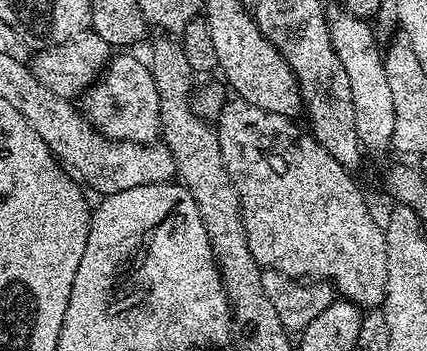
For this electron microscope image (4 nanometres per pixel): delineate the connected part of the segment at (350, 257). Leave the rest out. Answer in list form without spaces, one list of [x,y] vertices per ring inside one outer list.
[[[241,99],[227,100],[222,114],[216,120],[218,138],[220,139],[220,151],[224,155],[224,163],[228,167],[228,175],[232,175],[232,183],[240,195],[240,207],[244,219],[244,231],[248,235],[248,248],[263,269],[275,269],[284,275],[295,279],[309,279],[310,281],[329,281],[334,286],[339,298],[351,301],[362,306],[363,310],[377,309],[386,300],[386,284],[388,283],[388,251],[386,250],[386,231],[376,218],[370,214],[370,205],[362,194],[360,186],[354,182],[355,174],[345,169],[318,140],[314,134],[298,126],[297,120],[276,115],[272,111],[264,111],[260,107],[252,107],[252,103]]]

